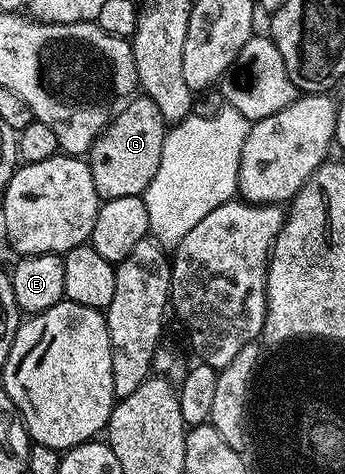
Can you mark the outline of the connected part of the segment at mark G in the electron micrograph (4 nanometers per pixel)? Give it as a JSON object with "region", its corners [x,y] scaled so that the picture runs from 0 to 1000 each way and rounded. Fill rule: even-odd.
{"region":[[[420,200],[383,203],[325,245],[322,257],[299,270],[246,331],[287,418],[313,424],[362,420],[362,411],[412,411],[432,395],[443,369],[455,369],[455,352],[467,344],[467,310],[484,291],[487,270],[487,257],[472,253],[467,234],[455,234],[455,217]]]}

